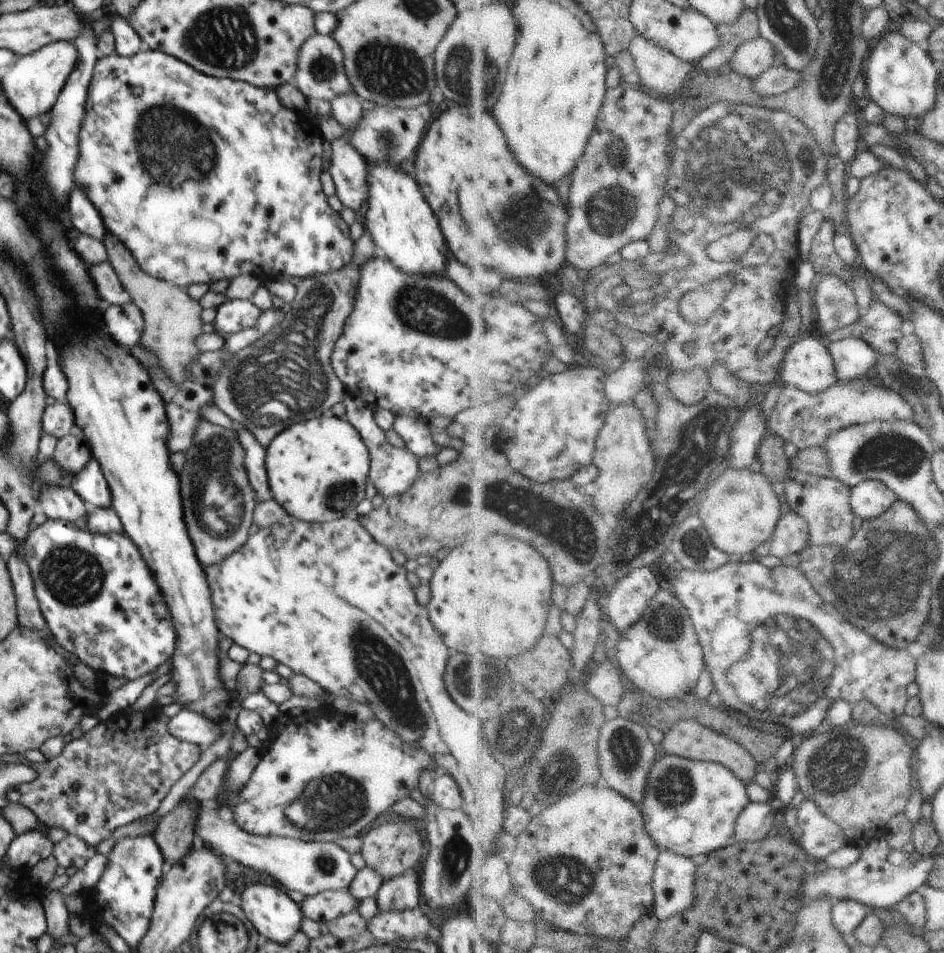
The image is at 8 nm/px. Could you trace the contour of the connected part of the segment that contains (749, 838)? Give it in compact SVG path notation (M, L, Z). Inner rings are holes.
M752 802L740 816L735 841L739 843L764 841L768 838L770 830L774 828L774 822L776 822L776 812L770 803Z

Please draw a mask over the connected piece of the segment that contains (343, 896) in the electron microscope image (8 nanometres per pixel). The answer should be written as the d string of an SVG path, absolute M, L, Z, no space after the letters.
M348 889L326 890L314 896L306 896L299 907L304 918L325 925L340 916L357 911L359 902Z

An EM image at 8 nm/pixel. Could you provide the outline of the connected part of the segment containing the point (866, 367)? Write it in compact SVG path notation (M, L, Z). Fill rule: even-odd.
M854 336L834 342L830 348L839 371L840 382L854 382L864 378L874 366L879 366L882 357L872 344Z

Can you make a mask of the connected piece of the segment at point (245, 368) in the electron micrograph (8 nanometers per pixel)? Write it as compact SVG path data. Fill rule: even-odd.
M364 232L355 242L354 256L348 262L348 266L334 272L317 273L300 280L296 298L291 303L292 310L284 316L284 320L262 338L233 354L218 372L216 382L212 386L213 405L235 424L246 428L264 449L268 448L270 442L280 432L290 428L292 424L320 418L320 416L331 418L332 406L342 403L348 397L344 384L338 380L331 366L330 356L352 312L356 300L356 282L360 278L360 266L376 254L378 253L371 235Z

